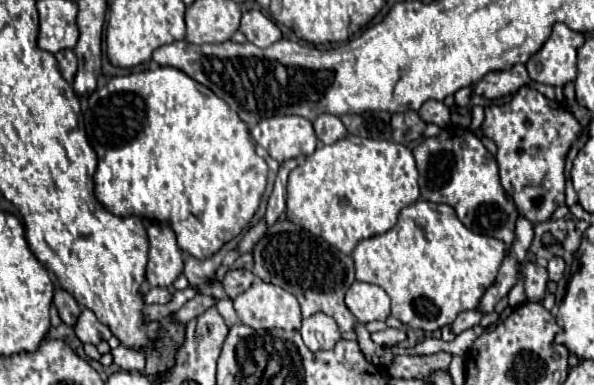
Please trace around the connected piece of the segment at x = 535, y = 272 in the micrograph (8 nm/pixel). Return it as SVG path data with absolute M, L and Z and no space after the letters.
M526 262L524 276L526 276L524 288L526 288L528 302L542 302L546 296L546 284L548 284L546 268L536 264L536 262Z

